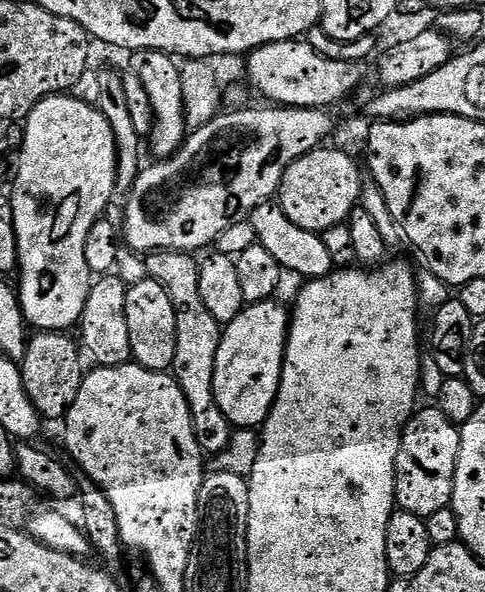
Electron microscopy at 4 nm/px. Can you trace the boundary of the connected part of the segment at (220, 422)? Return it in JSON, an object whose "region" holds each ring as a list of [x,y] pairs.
{"region":[[[152,252],[145,257],[145,275],[158,280],[168,290],[178,315],[178,337],[176,338],[176,358],[173,375],[184,390],[190,413],[194,419],[194,429],[198,432],[198,441],[203,453],[217,454],[228,446],[232,425],[224,416],[214,397],[214,371],[216,354],[222,341],[223,325],[208,314],[208,306],[200,296],[200,276],[202,269],[199,261],[189,252]]]}

